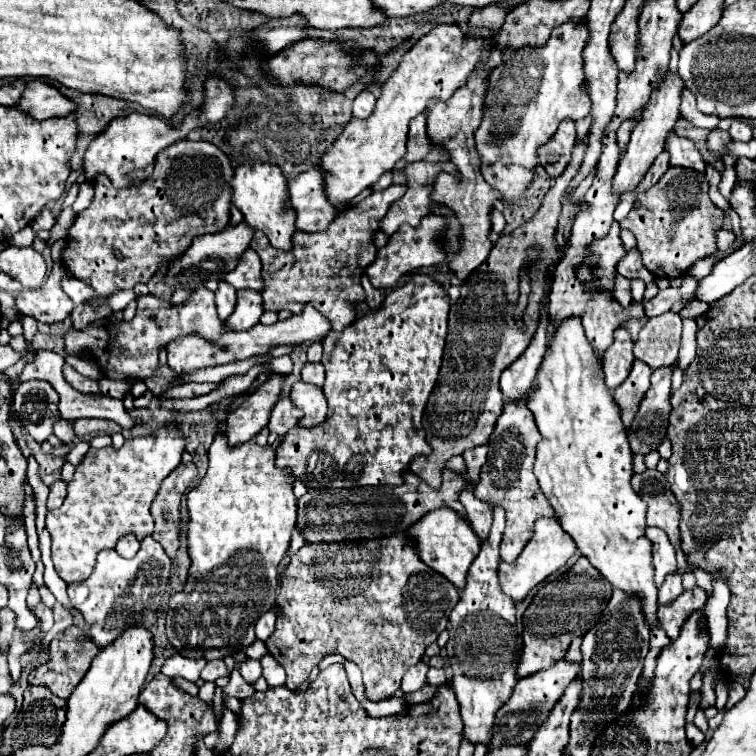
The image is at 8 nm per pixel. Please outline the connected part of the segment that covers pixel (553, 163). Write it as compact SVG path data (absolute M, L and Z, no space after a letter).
M567 118L563 120L563 124L559 124L555 136L547 144L543 144L543 148L539 148L539 162L553 178L557 178L569 164L575 142L577 142L575 122Z

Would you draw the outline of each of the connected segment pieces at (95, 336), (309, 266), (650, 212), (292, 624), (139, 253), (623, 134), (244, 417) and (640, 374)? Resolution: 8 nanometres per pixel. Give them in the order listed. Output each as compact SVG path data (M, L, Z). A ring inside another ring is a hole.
M197 288L187 302L175 306L165 302L153 294L139 296L139 308L131 322L117 322L117 324L89 324L83 330L75 330L73 326L65 332L65 352L69 356L83 356L87 354L97 362L105 378L111 380L147 380L157 370L159 350L165 348L179 336L197 334L209 342L217 342L223 334L223 322L217 316L213 292L207 288Z
M391 184L385 190L373 192L363 202L351 206L351 212L347 212L347 216L339 216L339 220L335 220L335 224L331 224L331 228L323 232L297 230L293 236L291 252L279 252L277 248L271 248L263 232L257 230L251 248L259 254L263 264L265 310L289 310L293 314L299 314L303 310L303 304L313 302L317 310L331 320L333 330L339 332L339 328L347 326L355 318L353 302L361 302L365 298L359 278L363 268L369 266L377 256L373 238L379 232L379 222L389 212L391 204L405 194L405 190L405 184Z
M671 166L657 184L637 196L639 206L633 206L629 216L619 222L621 228L635 234L643 264L657 278L681 278L697 260L711 256L717 250L715 232L721 228L723 214L709 200L707 192L709 182L705 174L691 168Z
M407 532L369 542L305 544L285 568L283 586L277 594L277 606L283 610L283 616L277 620L277 630L267 638L267 648L285 668L285 686L291 690L297 690L299 684L309 678L321 658L327 654L341 654L363 672L367 698L379 702L391 698L399 690L401 678L409 666L417 664L425 648L447 628L449 612L457 600L457 588L419 558L417 546Z
M179 140L171 144L171 148L159 152L155 172L137 188L117 190L107 174L99 174L93 180L95 198L91 206L79 212L73 222L73 230L69 228L67 248L63 252L65 270L93 286L101 300L117 290L129 290L137 282L149 282L161 270L161 266L169 266L171 262L179 260L195 236L221 232L229 224L233 174L235 170L227 154L207 140Z
M639 110L635 116L633 116L633 120L629 118L629 120L625 120L625 122L621 122L621 126L619 126L619 130L617 130L617 144L619 144L619 150L621 150L621 156L627 152L627 144L629 144L629 136L631 136L631 128L641 120L641 116L643 116L643 110Z
M267 372L267 382L253 390L245 402L227 414L227 436L229 444L241 444L251 440L261 428L267 426L273 404L279 400L285 374Z
M635 360L633 370L627 376L627 380L613 392L613 398L615 398L617 406L621 408L621 420L623 420L625 428L629 428L629 424L635 416L635 408L639 406L639 400L643 398L643 392L647 392L647 388L649 388L651 374L653 374L651 366L647 366L641 360Z

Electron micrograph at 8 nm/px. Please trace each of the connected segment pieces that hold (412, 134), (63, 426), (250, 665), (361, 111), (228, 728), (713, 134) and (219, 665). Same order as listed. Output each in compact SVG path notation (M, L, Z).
M417 116L409 124L409 140L407 140L407 156L405 162L423 160L433 150L433 144L427 136L427 120L425 116Z
M59 420L55 422L55 436L65 442L65 444L73 444L75 442L75 432L73 432L73 424L69 420Z
M245 660L243 664L241 664L241 668L239 668L239 672L241 672L241 676L245 678L245 682L249 682L249 684L253 684L259 676L261 676L261 664L259 664L259 660Z
M363 90L357 98L355 98L355 102L353 102L353 116L355 118L369 118L371 116L371 112L373 112L373 108L375 108L375 94L373 92L369 92L369 90Z
M225 708L220 722L219 742L214 751L221 755L226 752L233 743L237 731L237 717L234 712Z
M711 130L709 136L707 136L707 148L709 148L711 152L715 152L715 154L721 158L729 140L731 140L729 132L723 132L723 130Z
M209 660L207 666L201 670L201 678L207 682L215 682L221 676L227 676L227 666L223 660Z

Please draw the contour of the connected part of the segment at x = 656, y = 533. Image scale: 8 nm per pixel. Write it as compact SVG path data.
M647 528L645 536L653 542L653 568L655 568L655 584L661 586L663 576L667 572L675 572L675 548L669 542L667 534L661 528Z

